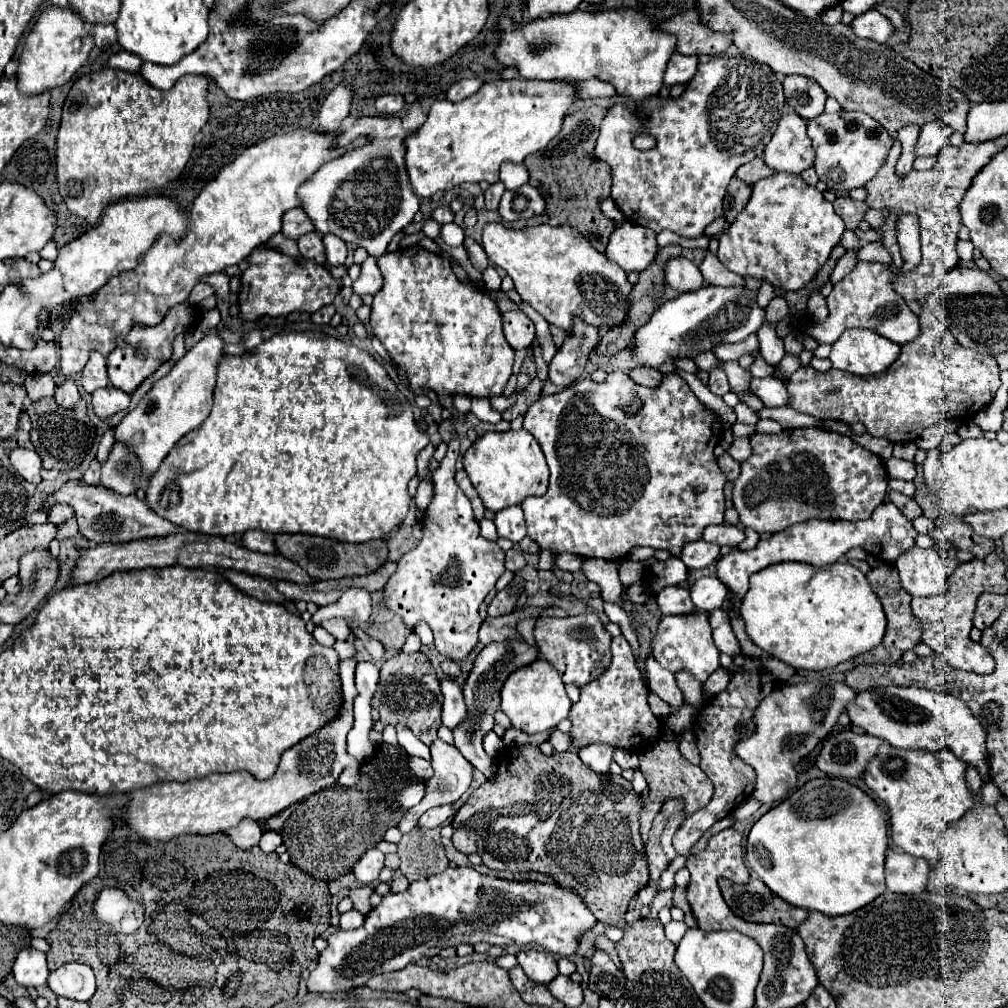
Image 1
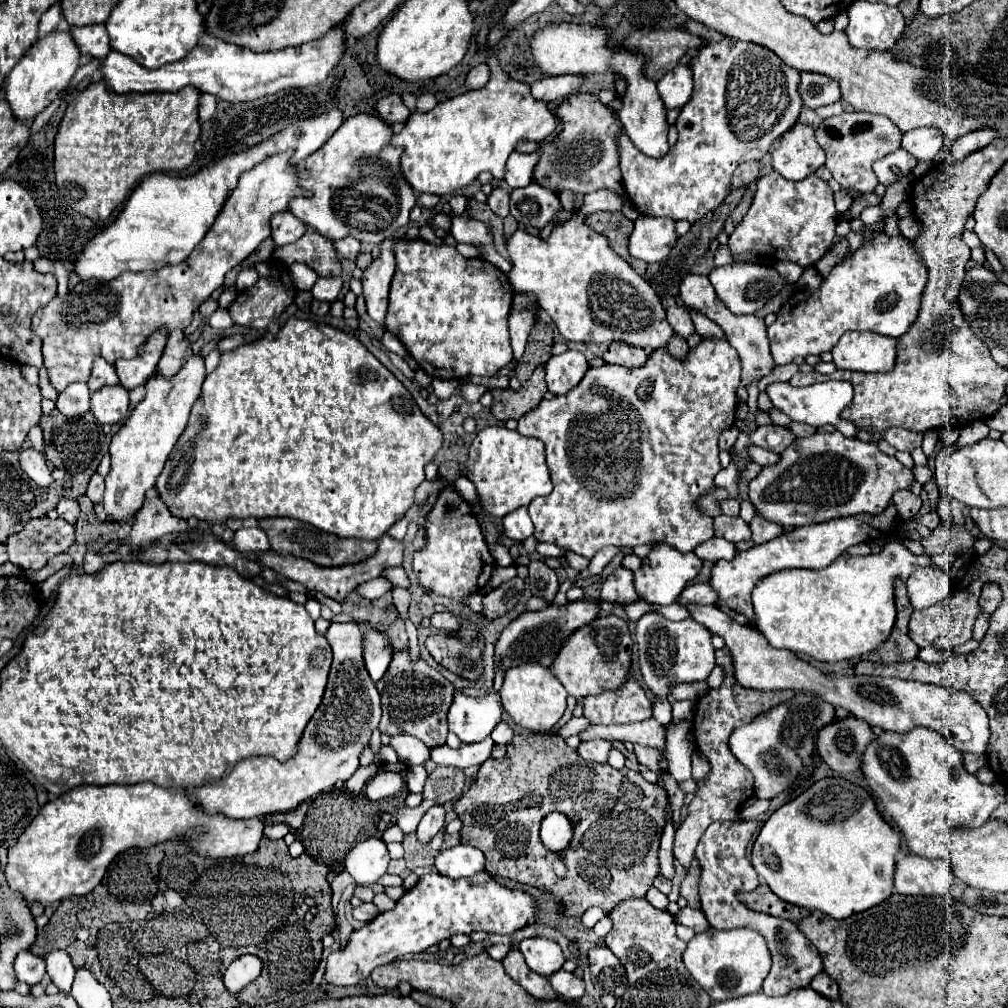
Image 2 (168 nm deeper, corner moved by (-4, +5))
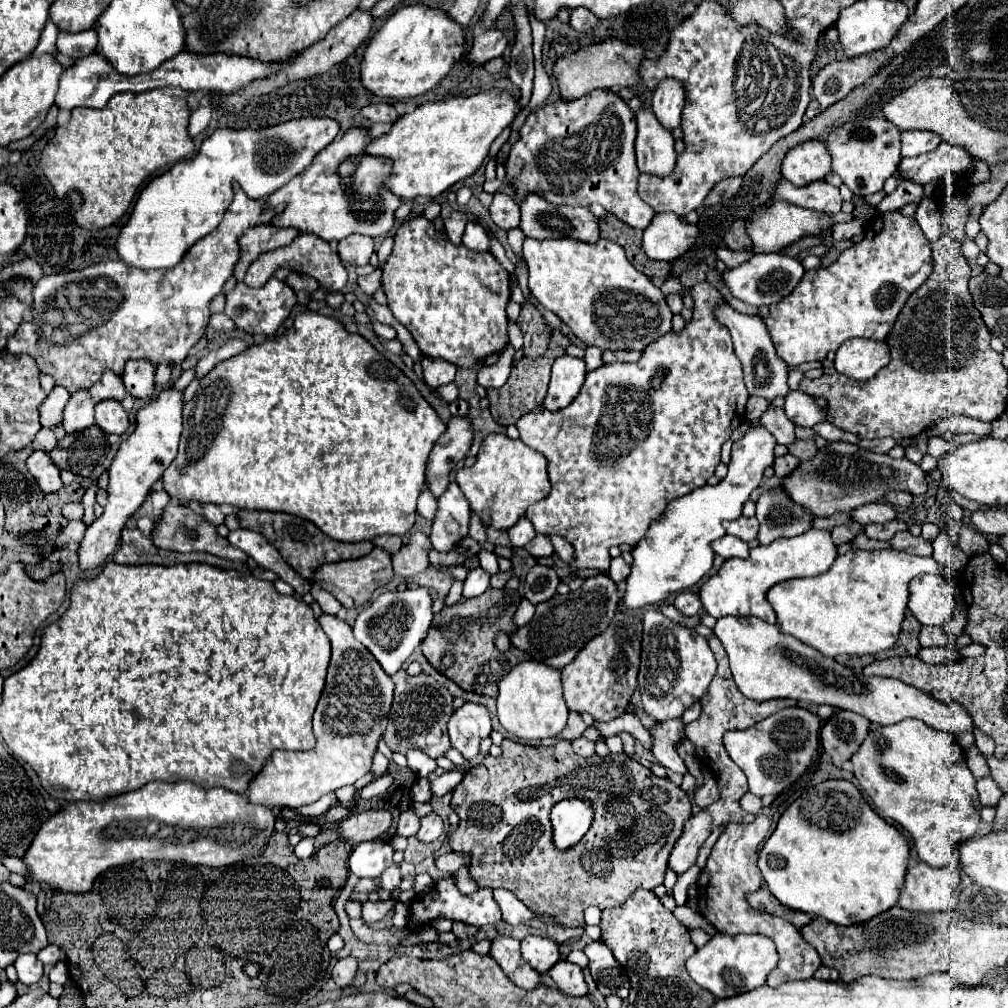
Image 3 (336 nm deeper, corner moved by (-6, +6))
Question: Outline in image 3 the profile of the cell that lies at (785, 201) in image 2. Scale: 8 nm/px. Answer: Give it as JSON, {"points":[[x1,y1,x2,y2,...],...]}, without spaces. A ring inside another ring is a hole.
{"points":[[781,179,771,199,783,199,799,207,807,207,813,211,825,211,825,213,837,213,841,211,841,195,839,189,829,185,827,181,815,181,805,187,795,187,789,181]]}

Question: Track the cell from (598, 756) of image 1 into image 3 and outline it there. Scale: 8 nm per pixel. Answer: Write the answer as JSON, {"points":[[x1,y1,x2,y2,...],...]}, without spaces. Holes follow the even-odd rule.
{"points":[[585,737,573,739,573,741,571,741,571,747,573,747,573,751,575,751,579,757,591,757,591,755,595,753,595,743,593,743,593,741,587,741]]}

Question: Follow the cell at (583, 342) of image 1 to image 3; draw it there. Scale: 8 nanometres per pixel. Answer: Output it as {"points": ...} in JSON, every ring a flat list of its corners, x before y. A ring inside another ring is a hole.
{"points":[[563,355,553,363,551,383,543,407,549,411,559,411,567,407,585,383,585,361,577,357]]}

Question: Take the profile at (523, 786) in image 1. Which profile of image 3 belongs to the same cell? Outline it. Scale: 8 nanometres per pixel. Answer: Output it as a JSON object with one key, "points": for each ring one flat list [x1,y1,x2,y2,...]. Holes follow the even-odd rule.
{"points":[[503,739,501,751,501,757,489,755,481,765,471,767,453,789,451,799,451,807,461,821,449,837,449,845,453,851,471,857,471,875,479,887,507,889,531,911,553,915,565,927,583,927,583,911,589,905,599,909,619,907,635,889,653,889,663,883,671,849,681,837,685,821,691,817,691,801,681,787,653,775,649,767,625,753,611,757,577,757,569,741,557,741,553,747,527,747],[571,797,587,799,595,809,595,819,577,845,559,851,553,845,549,813,557,801]]}

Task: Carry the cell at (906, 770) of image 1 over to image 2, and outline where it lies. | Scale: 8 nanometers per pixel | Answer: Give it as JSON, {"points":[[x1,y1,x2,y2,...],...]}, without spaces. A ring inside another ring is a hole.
{"points":[[929,728,877,736,863,754,863,774,885,812,903,832,909,850,923,858,947,860,949,832,961,826,981,826,1007,800,1003,784,981,784,975,774,963,768,963,754]]}

